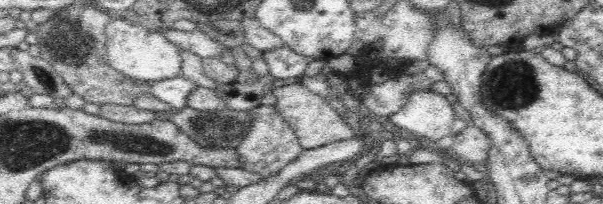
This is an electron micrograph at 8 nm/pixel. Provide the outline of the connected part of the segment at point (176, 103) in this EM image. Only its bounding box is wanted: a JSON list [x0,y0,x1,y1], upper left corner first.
[149,74,200,113]

